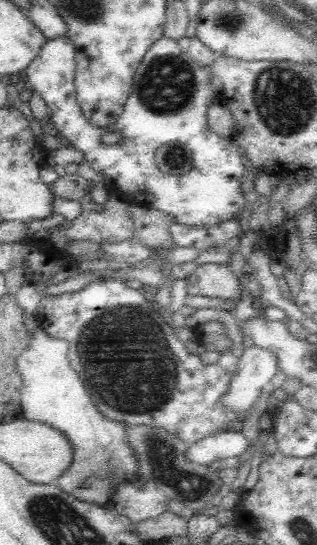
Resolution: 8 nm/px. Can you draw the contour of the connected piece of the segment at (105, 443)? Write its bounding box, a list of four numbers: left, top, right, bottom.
[17,327,139,507]

